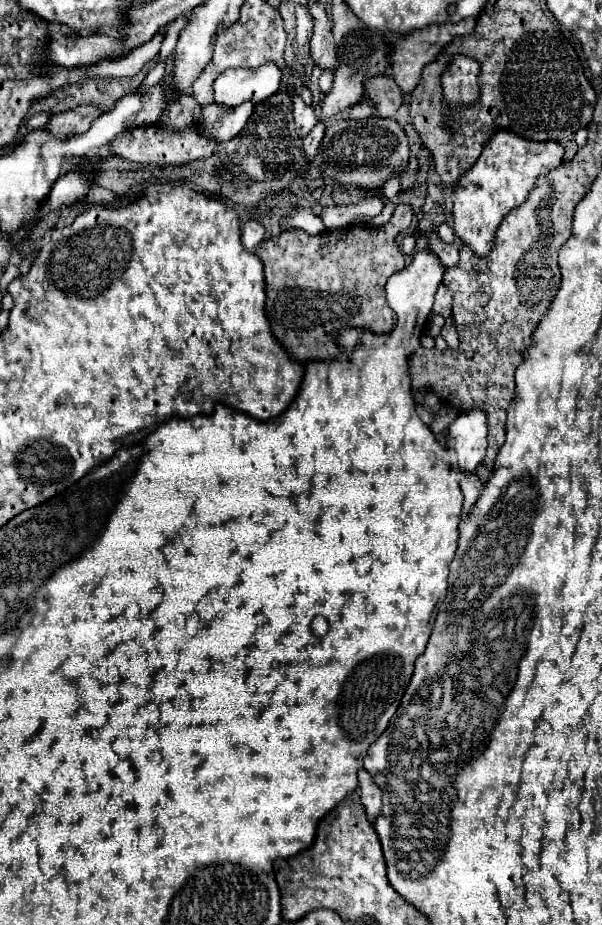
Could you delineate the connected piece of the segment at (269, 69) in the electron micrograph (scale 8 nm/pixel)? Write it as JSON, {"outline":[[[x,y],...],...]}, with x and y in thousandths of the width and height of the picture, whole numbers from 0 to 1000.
{"outline":[[[442,68],[439,72],[419,75],[379,75],[355,88],[359,111],[392,116],[405,109],[442,109],[465,96],[468,77],[458,68]]]}

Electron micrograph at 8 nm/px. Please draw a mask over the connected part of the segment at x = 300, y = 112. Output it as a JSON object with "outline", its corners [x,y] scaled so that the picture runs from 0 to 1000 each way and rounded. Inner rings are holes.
{"outline":[[[488,103],[488,133],[492,133],[492,144],[495,148],[512,146],[512,142],[528,133],[522,118],[512,116],[495,103]]]}

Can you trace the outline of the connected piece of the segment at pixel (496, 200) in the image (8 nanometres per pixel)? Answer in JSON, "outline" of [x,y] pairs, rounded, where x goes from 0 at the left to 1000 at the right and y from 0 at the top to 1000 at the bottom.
{"outline":[[[824,142],[824,146],[804,155],[797,170],[764,196],[754,200],[754,252],[791,276],[807,278],[821,265],[821,252],[847,226],[870,219],[894,189],[920,185],[937,170],[937,159],[924,152],[880,152],[847,142]]]}

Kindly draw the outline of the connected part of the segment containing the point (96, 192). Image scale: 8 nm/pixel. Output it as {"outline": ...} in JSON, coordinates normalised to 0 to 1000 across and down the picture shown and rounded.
{"outline":[[[153,202],[143,211],[143,219],[166,219],[166,222],[186,222],[193,217],[193,211],[183,209],[173,202]]]}

